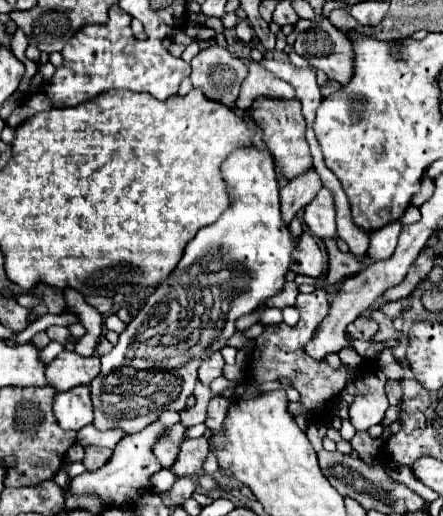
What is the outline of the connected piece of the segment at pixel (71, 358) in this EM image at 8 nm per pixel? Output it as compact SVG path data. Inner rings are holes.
M100 339L96 347L96 357L80 357L74 351L62 351L50 365L46 365L48 385L58 393L68 391L76 385L90 385L90 381L100 373L100 357L112 351L108 339Z

